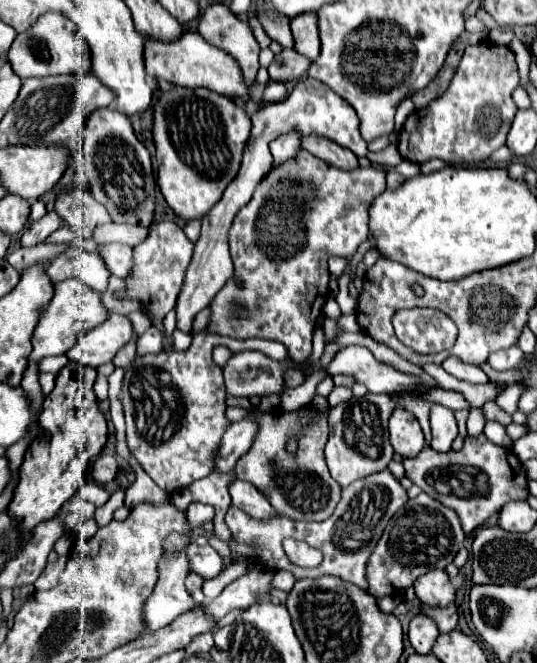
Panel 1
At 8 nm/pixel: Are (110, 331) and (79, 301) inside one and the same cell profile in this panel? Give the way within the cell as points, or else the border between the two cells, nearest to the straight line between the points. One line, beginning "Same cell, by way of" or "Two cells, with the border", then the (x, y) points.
Two cells, with the border (67, 354), (76, 344), (78, 337), (82, 333), (87, 333), (98, 327), (98, 325), (103, 325), (104, 321), (107, 321), (111, 315)

